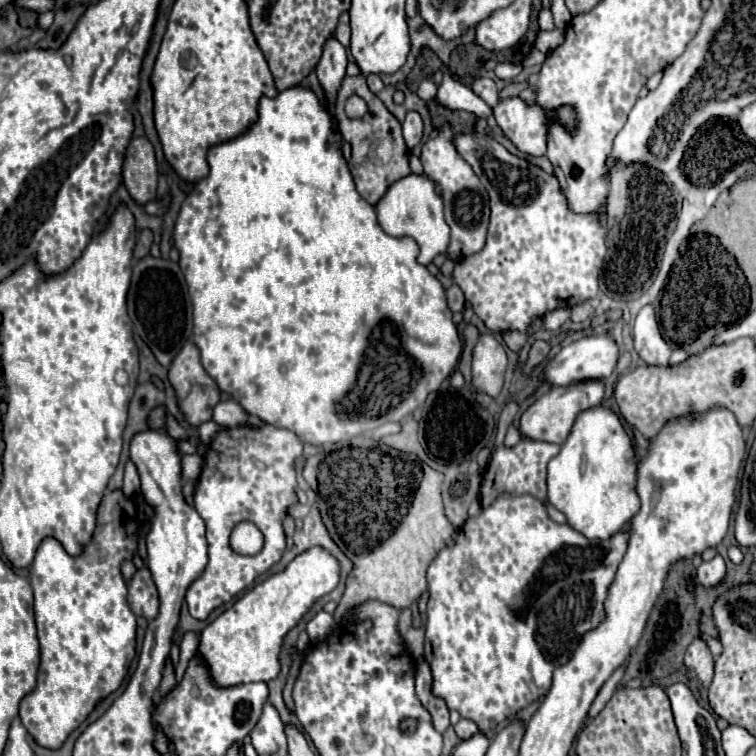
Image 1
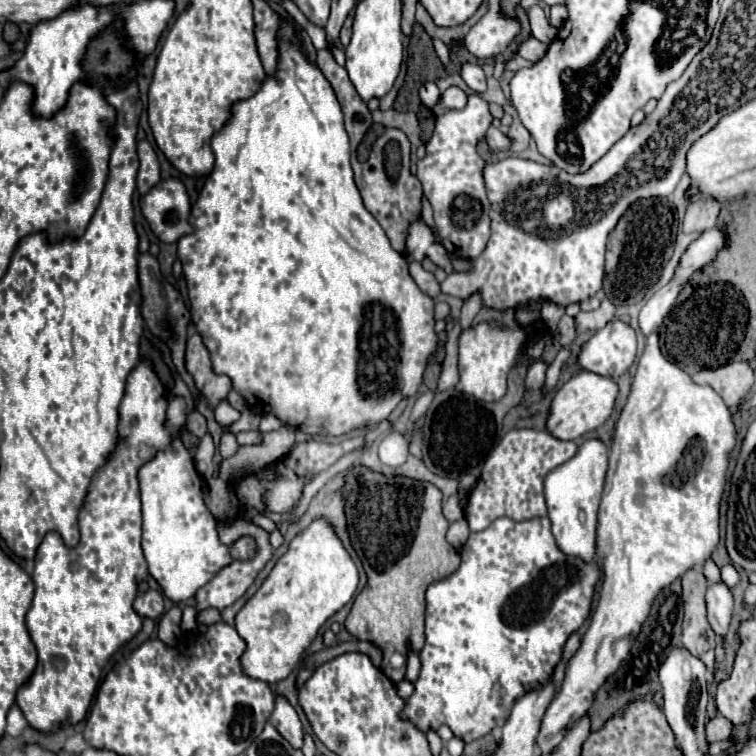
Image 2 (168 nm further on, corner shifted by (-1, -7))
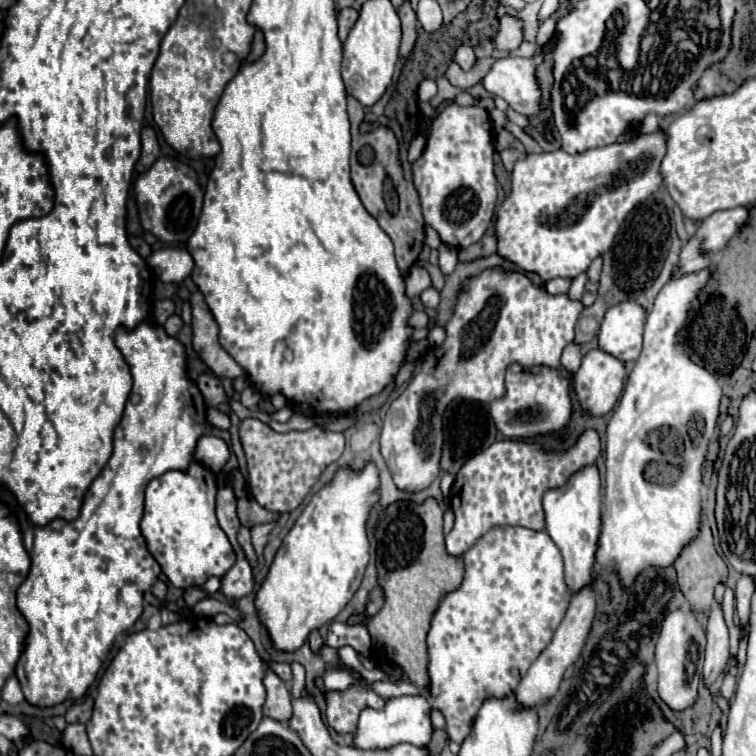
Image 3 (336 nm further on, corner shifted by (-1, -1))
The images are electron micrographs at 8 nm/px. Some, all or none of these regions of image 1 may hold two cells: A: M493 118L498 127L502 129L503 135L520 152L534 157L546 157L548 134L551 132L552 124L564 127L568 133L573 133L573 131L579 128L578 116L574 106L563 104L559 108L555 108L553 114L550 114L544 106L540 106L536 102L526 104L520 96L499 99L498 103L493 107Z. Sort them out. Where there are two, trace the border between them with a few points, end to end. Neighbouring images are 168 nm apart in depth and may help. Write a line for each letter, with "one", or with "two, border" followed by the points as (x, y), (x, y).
A: one

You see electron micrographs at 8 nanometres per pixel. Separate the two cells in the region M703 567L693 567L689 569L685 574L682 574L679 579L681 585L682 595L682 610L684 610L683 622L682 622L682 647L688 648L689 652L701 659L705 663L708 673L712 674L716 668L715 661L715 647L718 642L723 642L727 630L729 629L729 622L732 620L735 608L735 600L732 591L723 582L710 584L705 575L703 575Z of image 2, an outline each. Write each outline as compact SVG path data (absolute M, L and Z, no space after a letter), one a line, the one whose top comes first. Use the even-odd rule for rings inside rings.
M693 567L679 579L682 595L682 647L705 663L708 673L716 668L715 647L718 643L713 628L708 623L706 592L711 584L703 575L703 567Z
M719 582L708 587L705 599L708 623L713 628L717 642L723 642L734 614L734 595L725 583Z

